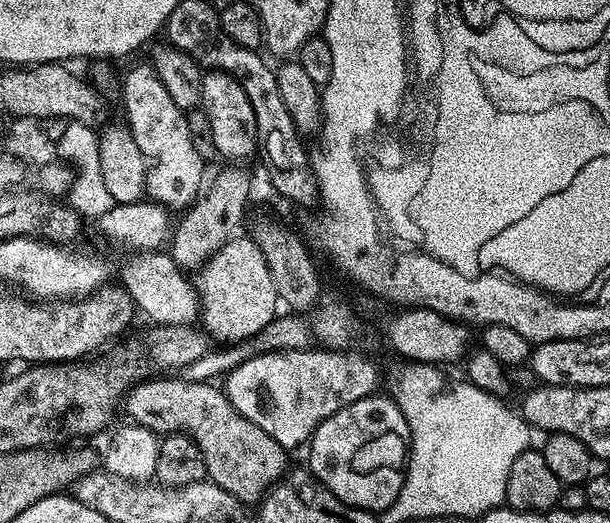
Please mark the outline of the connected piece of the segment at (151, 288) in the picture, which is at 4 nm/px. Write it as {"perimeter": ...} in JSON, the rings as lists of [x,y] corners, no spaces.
{"perimeter":[[[142,251],[122,269],[121,284],[130,292],[139,314],[151,317],[154,325],[193,326],[200,317],[200,298],[191,278],[166,251]]]}

